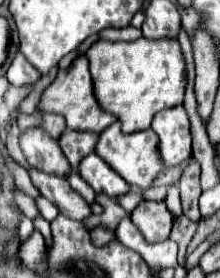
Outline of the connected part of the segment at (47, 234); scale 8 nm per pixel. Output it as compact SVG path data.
M39 215L34 221L34 227L43 235L45 240L46 246L49 248L51 247L52 243L52 235L51 235L51 228L50 223L46 221L41 215Z

